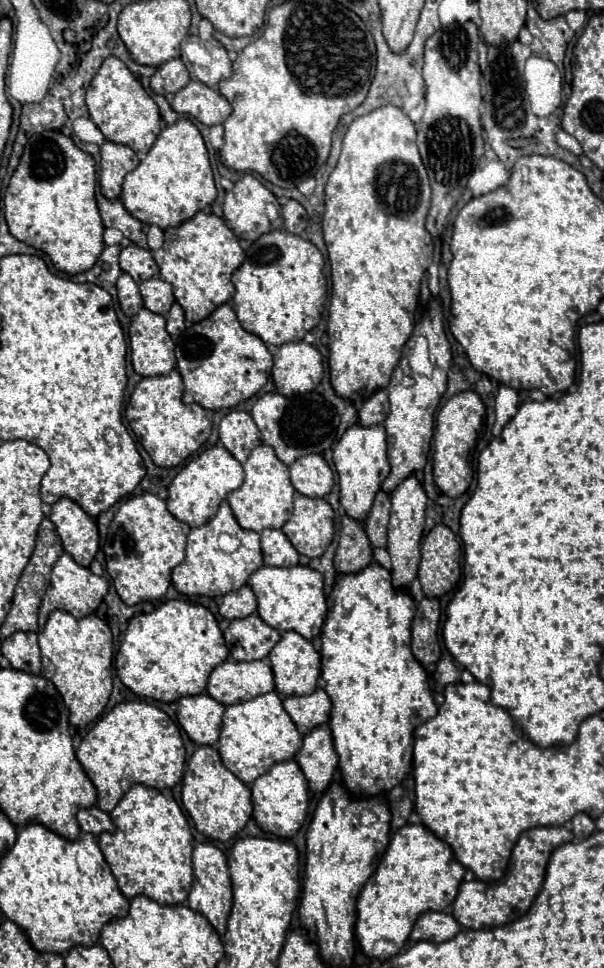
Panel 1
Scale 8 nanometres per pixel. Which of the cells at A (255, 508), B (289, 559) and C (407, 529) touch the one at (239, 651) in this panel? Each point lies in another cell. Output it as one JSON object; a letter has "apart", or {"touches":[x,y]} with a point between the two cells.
{"A":"apart","B":"apart","C":"apart"}

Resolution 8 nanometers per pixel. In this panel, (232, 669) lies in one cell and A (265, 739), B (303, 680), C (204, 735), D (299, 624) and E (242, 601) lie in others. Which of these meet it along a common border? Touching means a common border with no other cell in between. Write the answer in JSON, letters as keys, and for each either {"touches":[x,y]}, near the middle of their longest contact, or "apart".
{"A":{"touches":[250,698]},"B":{"touches":[272,673]},"C":{"touches":[215,699]},"D":"apart","E":"apart"}

